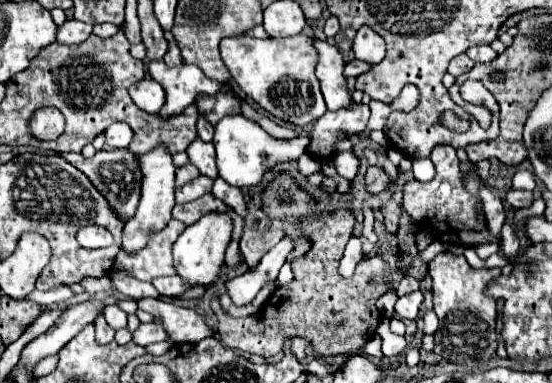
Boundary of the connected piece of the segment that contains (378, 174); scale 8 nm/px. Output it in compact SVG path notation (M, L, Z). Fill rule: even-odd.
M370 166L366 170L366 190L370 196L376 196L380 194L384 188L386 188L386 182L390 182L388 174L376 166Z

